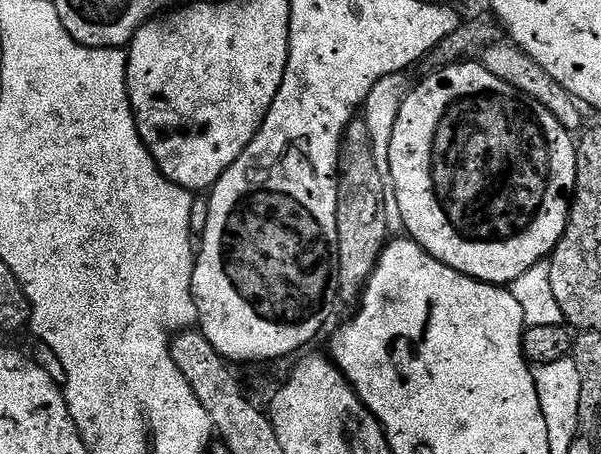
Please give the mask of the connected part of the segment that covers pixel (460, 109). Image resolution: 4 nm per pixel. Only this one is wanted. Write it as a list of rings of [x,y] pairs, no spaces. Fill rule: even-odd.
[[[462,59],[458,65],[438,68],[430,77],[423,78],[414,89],[412,86],[406,92],[399,107],[399,119],[395,119],[395,135],[391,135],[389,162],[391,175],[388,180],[399,199],[399,215],[403,215],[404,232],[447,267],[477,281],[502,287],[512,286],[519,275],[531,271],[531,267],[542,264],[552,254],[569,222],[571,198],[573,190],[577,188],[577,146],[574,134],[565,129],[563,123],[559,123],[559,119],[555,119],[543,104],[509,86],[503,79],[496,78],[473,59]]]

